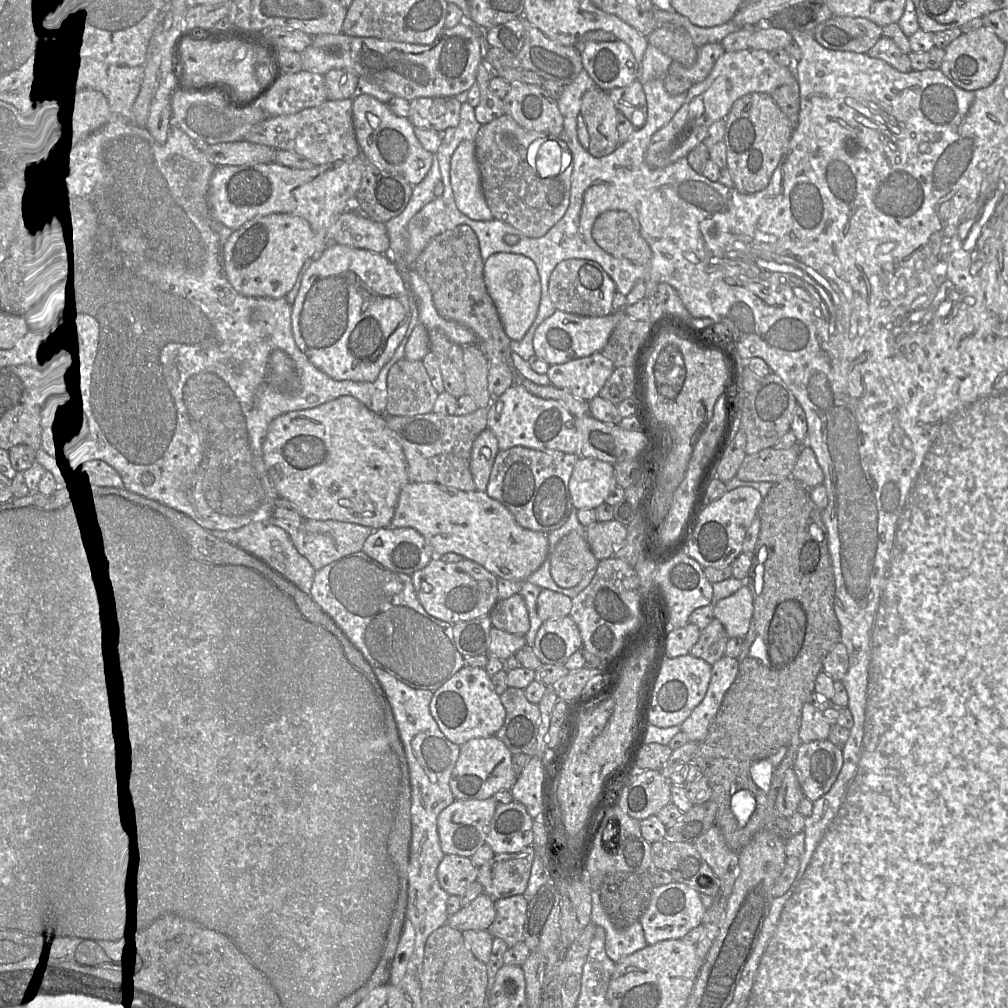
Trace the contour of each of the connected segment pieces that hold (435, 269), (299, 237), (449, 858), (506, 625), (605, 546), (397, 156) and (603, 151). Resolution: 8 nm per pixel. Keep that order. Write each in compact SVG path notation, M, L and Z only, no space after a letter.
M460 225L434 237L417 257L413 270L428 284L439 315L469 328L477 335L478 347L489 363L513 366L511 339L504 331L484 282L484 262L477 235L469 226Z
M286 213L255 217L230 236L224 247L227 278L247 297L282 298L293 288L305 262L329 245L328 232L318 235L303 218Z
M445 854L437 868L439 885L449 895L460 896L477 877L478 868L470 857Z
M520 593L499 599L489 613L494 628L510 634L525 636L530 628L525 600Z
M616 520L595 522L585 530L585 540L598 561L613 557L623 547L626 536L626 526Z
M366 94L352 100L352 114L356 139L365 159L385 172L404 177L412 186L425 178L432 166L434 154L422 147L409 118L396 116L387 104Z
M602 89L586 91L581 100L580 115L589 134L588 152L596 158L611 154L619 146L618 111Z

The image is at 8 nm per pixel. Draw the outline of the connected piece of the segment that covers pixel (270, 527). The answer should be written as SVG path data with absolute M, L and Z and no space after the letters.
M269 521L252 522L235 530L237 546L266 563L274 571L292 582L303 592L310 594L316 570L295 548L289 535Z

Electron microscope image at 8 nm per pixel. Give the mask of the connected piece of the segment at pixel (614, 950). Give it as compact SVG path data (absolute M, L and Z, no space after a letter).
M591 891L591 904L591 922L605 930L605 950L614 963L647 946L639 921L627 929L618 930L602 909L598 891Z

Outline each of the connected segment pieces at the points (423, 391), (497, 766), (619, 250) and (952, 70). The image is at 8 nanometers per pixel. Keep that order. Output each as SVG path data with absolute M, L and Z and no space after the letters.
M403 357L390 368L387 375L384 415L417 416L430 413L438 394L422 361Z
M491 736L473 738L460 746L449 784L455 800L484 800L498 791L510 791L516 779L512 768L512 753L501 740Z
M609 210L597 217L592 227L597 245L617 259L627 259L645 266L652 251L637 230L631 216L621 210Z
M983 26L969 33L962 33L944 49L945 56L940 70L953 84L966 91L986 88L994 82L1000 71L1005 46L1006 43L994 32Z

